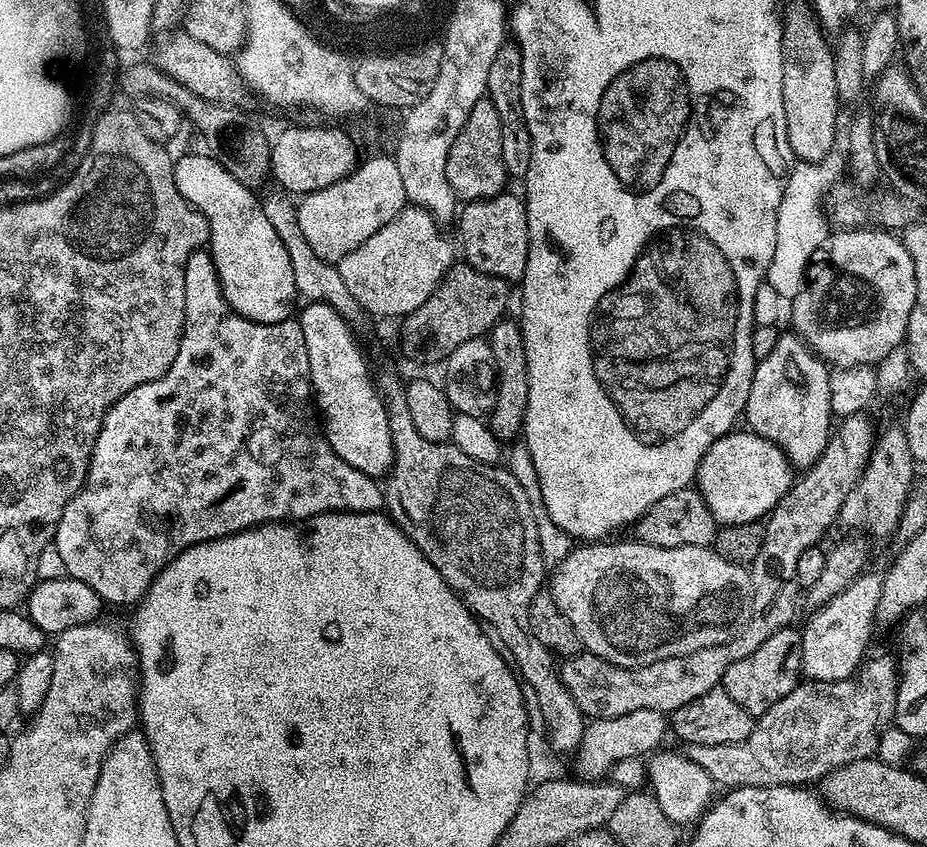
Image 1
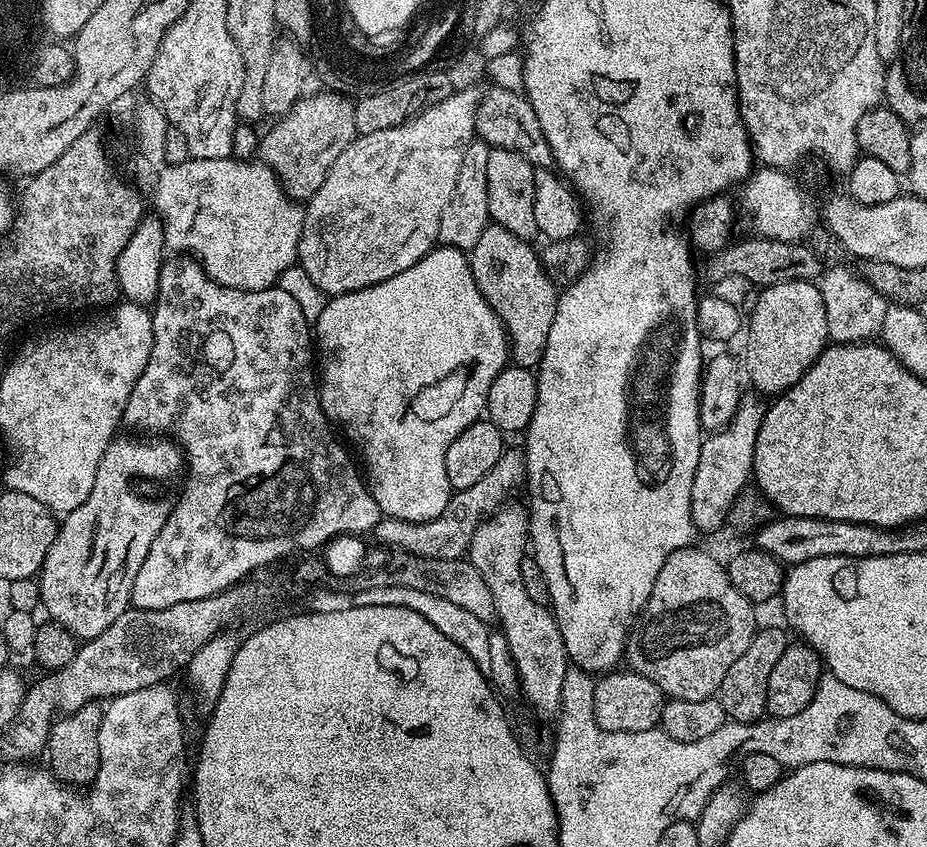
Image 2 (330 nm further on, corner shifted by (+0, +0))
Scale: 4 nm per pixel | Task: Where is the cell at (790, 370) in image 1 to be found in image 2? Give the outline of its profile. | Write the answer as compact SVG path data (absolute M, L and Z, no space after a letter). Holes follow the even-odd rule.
M791 280L781 284L771 284L756 296L756 305L750 309L748 320L748 364L746 360L746 380L753 384L760 394L772 392L779 394L794 386L806 370L824 353L830 341L826 326L826 306L822 306L822 294L819 287L810 280Z

